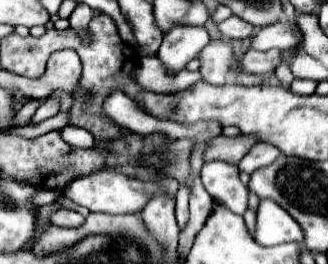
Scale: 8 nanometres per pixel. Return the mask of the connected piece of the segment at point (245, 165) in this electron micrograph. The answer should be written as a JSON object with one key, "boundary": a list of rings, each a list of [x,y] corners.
{"boundary":[[[257,143],[253,149],[249,149],[249,155],[245,155],[237,167],[239,167],[239,171],[253,173],[255,169],[273,163],[279,155],[281,155],[281,151],[277,147],[267,145],[267,143]]]}

